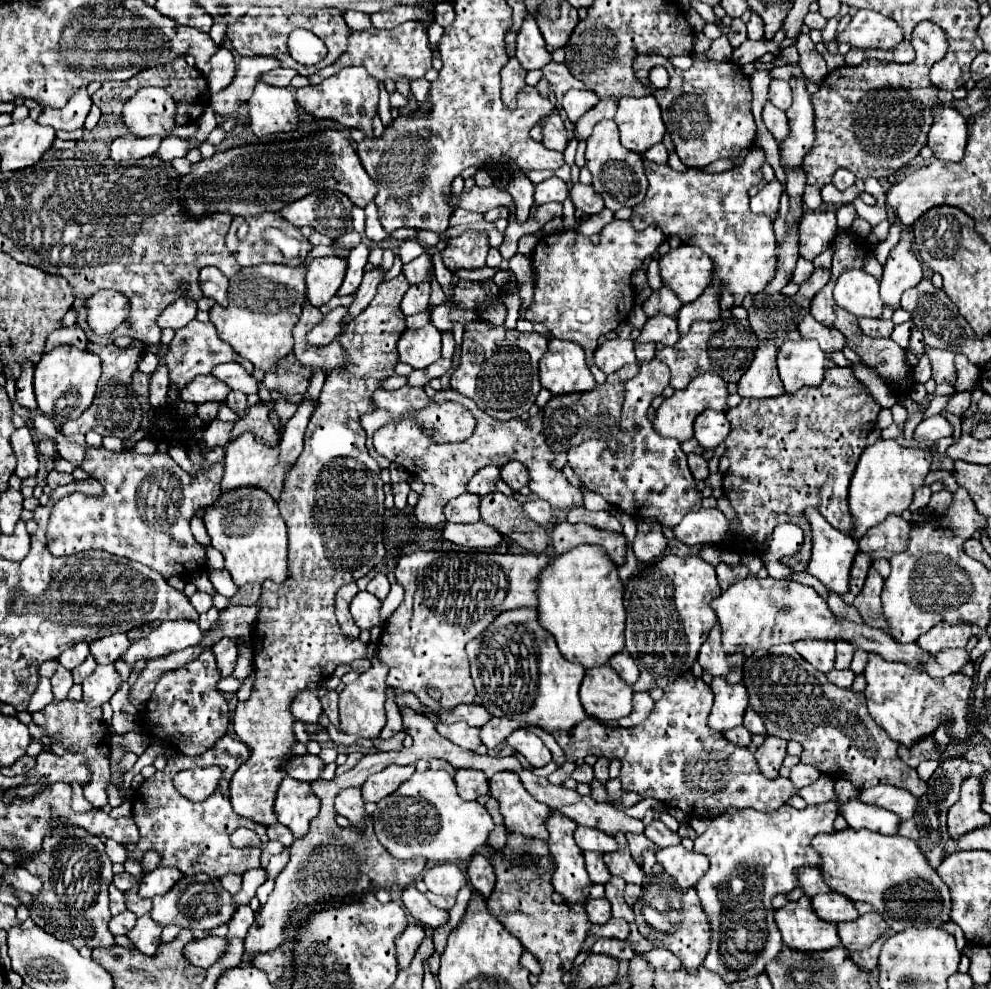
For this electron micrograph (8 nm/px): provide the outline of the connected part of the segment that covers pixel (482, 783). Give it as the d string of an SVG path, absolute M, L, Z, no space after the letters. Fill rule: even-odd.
M459 769L455 775L457 791L465 801L473 801L481 795L489 793L489 783L483 771L477 769Z

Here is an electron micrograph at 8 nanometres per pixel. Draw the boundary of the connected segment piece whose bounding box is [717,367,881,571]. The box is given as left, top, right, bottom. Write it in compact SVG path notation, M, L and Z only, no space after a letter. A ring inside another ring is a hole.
M833 367L825 371L825 379L819 387L801 389L797 393L785 393L775 399L749 401L743 399L737 407L727 409L725 415L731 423L731 433L725 439L725 453L729 457L729 469L723 477L723 493L735 509L739 533L729 533L729 537L719 543L719 549L727 551L765 551L767 539L779 523L795 523L805 531L803 549L795 557L785 557L783 563L793 571L805 571L811 555L811 527L803 517L803 509L813 505L821 515L841 533L851 535L855 529L855 519L849 511L847 491L849 481L859 461L863 447L867 445L867 435L875 427L881 405L867 393L867 389L855 379L849 367Z

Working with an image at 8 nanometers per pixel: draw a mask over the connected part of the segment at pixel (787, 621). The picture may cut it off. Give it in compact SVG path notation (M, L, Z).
M749 575L743 581L733 583L727 591L711 603L713 611L717 613L721 631L723 631L723 649L727 653L735 653L741 647L771 647L779 643L795 643L797 639L843 639L855 643L859 649L867 653L881 653L887 661L903 661L903 663L925 663L925 669L933 677L947 677L951 673L961 671L963 665L971 661L971 653L965 647L945 649L939 655L929 655L917 647L917 643L901 645L883 629L873 629L869 625L855 625L851 621L837 621L835 615L829 611L827 603L817 595L813 587L801 585L789 579L773 579L773 577L753 577Z

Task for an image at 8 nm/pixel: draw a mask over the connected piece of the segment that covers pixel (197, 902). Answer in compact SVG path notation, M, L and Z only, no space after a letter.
M199 873L193 877L181 877L165 895L153 897L151 919L161 927L179 925L191 931L207 931L227 923L233 913L235 913L235 907L231 905L231 895L221 887L219 879Z

